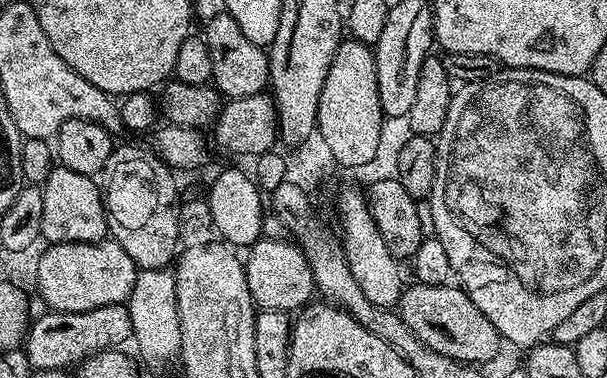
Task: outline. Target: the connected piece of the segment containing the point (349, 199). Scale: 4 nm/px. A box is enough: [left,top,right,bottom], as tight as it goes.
[337,189,406,310]

